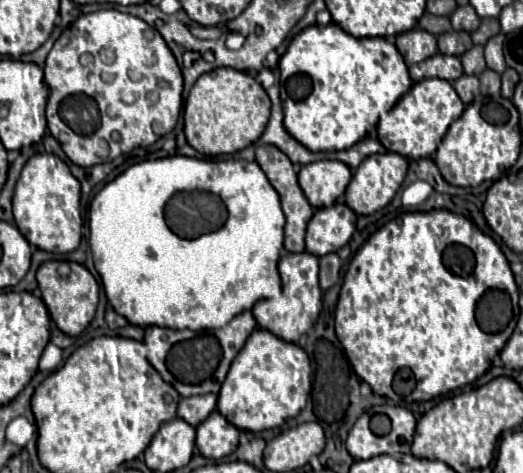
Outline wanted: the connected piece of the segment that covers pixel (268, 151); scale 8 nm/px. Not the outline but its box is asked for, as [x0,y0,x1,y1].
[257,144,313,252]

